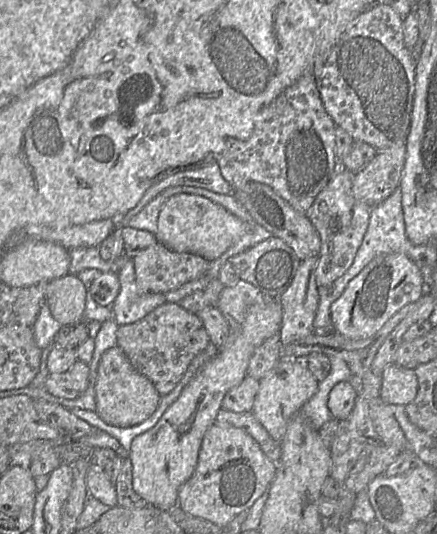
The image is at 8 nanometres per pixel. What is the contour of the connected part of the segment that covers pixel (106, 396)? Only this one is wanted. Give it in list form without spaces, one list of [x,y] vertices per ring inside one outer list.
[[[112,347],[102,354],[95,384],[95,413],[102,421],[120,428],[138,425],[151,416],[160,398],[152,382],[132,366],[119,347]]]

